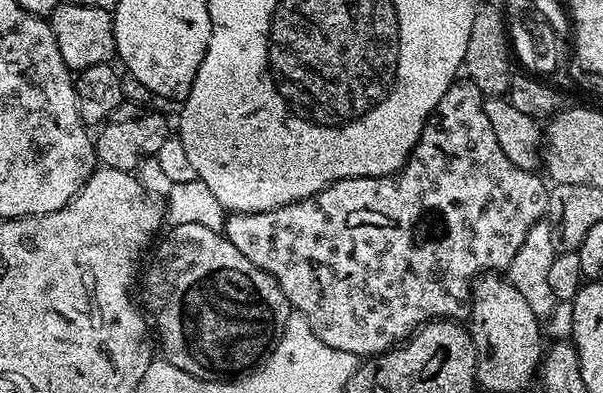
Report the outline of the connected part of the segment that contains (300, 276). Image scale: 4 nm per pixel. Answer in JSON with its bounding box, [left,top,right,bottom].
[223,80,549,360]

